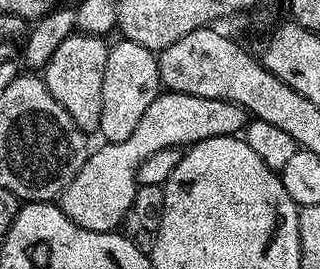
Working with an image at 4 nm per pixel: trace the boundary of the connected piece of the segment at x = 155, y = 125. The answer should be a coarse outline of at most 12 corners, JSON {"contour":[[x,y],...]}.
{"contour":[[161,92],[127,139],[103,142],[57,204],[118,231],[153,152],[239,136],[232,102]]}

